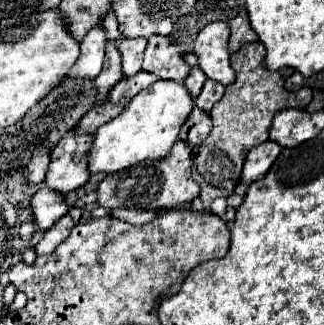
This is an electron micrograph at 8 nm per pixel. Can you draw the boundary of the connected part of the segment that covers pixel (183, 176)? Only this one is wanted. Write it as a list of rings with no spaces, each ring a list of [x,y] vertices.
[[[177,141],[173,145],[173,151],[165,159],[137,163],[125,171],[107,175],[97,189],[99,205],[107,209],[125,207],[125,209],[161,211],[161,209],[175,209],[181,203],[191,203],[201,193],[199,185],[191,177],[191,155],[193,155],[191,145],[187,145],[185,141]]]

